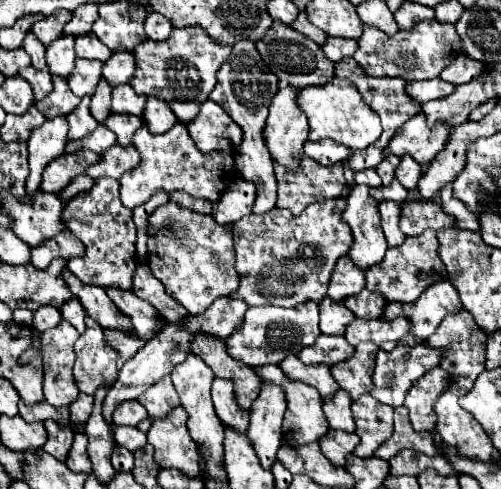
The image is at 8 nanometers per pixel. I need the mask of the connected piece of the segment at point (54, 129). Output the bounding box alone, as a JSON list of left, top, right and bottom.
[25,116,69,196]

